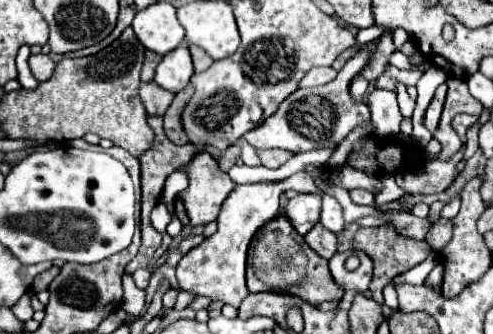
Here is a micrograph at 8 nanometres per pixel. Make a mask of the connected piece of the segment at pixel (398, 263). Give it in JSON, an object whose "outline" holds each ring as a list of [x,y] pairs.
{"outline":[[[383,223],[379,227],[363,227],[357,231],[355,235],[355,249],[359,251],[365,251],[373,263],[375,263],[375,271],[373,271],[373,281],[371,281],[371,293],[373,293],[373,299],[377,303],[383,303],[383,287],[387,283],[393,281],[393,277],[413,269],[415,265],[419,265],[421,261],[425,261],[425,257],[431,253],[431,247],[427,241],[417,241],[413,237],[405,237],[401,235],[391,223]]]}

